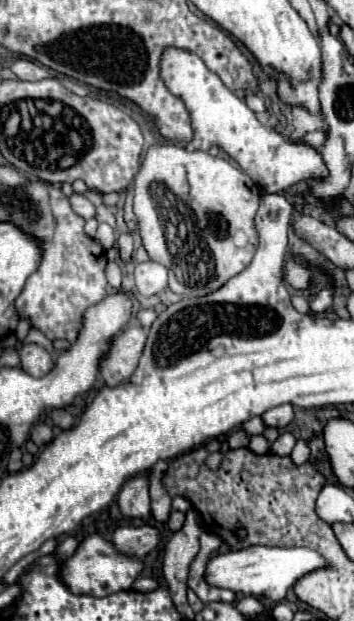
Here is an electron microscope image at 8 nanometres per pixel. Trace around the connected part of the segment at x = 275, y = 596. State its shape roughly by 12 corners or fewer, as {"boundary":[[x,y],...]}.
{"boundary":[[307,547],[213,557],[205,581],[277,603],[325,559]]}

